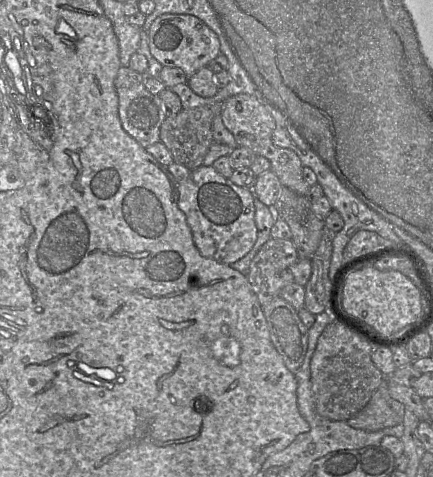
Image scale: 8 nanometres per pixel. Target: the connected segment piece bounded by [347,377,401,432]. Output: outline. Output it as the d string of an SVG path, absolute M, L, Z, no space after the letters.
M385 377L368 404L351 417L348 424L356 429L374 432L401 423L401 417L390 406L390 399L388 379Z

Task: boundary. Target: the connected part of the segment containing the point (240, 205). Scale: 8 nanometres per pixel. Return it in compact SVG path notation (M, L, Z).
M212 166L191 170L188 178L178 183L178 206L186 216L195 246L206 258L231 265L243 258L257 240L252 189L235 185Z

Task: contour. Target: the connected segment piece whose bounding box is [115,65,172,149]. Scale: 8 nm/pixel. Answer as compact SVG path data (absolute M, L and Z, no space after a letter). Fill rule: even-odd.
M122 65L115 79L115 89L118 96L118 115L122 127L144 149L160 141L160 127L168 114L172 114L167 113L158 95L153 95L146 89L145 79L146 75Z

